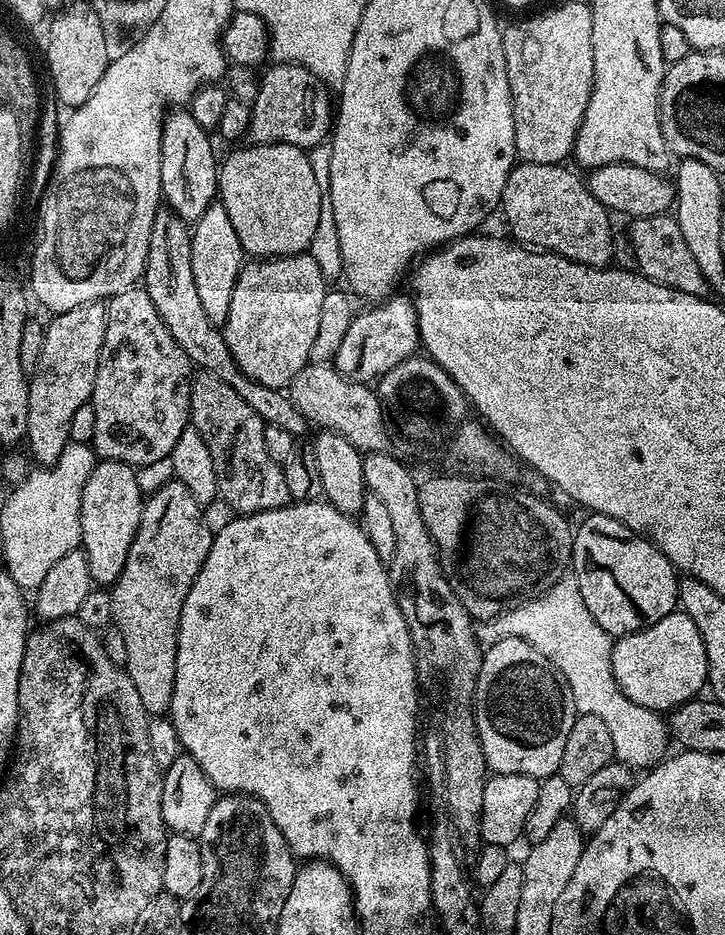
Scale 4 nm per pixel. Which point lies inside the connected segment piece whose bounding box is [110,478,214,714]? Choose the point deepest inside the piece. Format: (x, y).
(172, 542)

